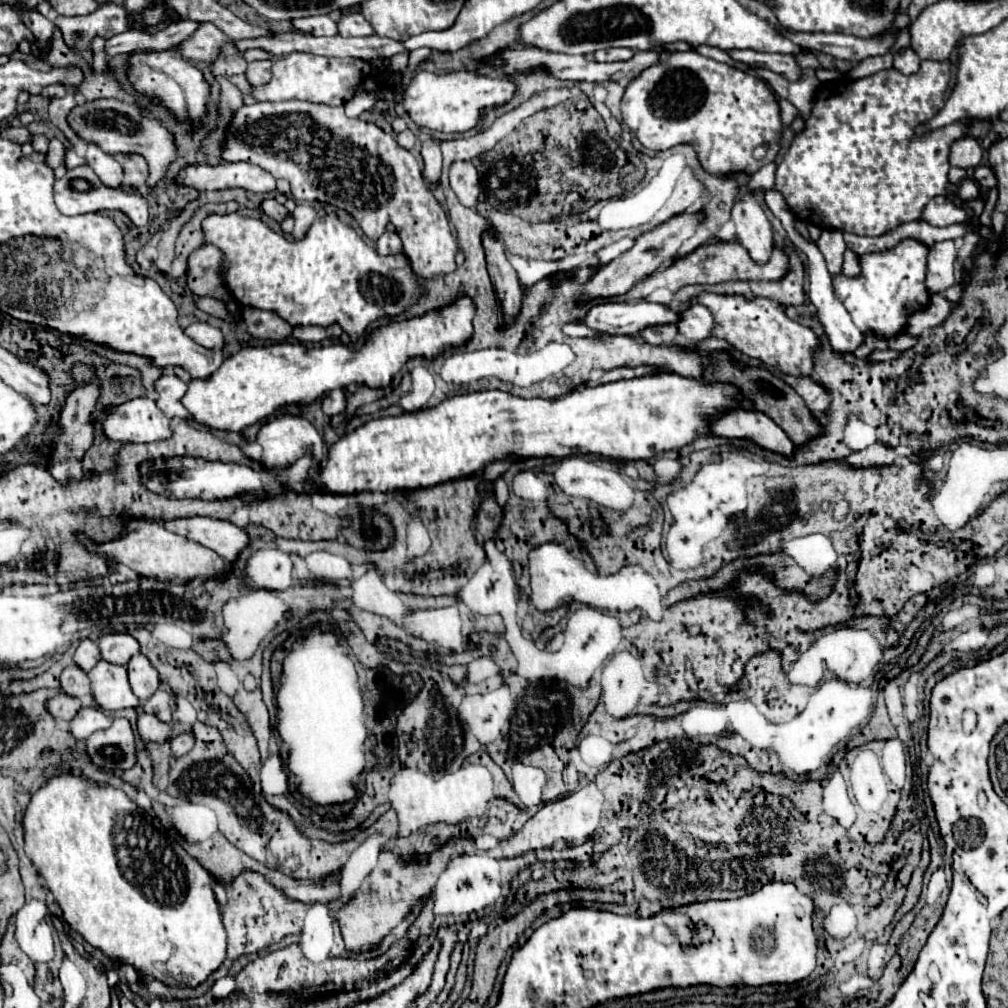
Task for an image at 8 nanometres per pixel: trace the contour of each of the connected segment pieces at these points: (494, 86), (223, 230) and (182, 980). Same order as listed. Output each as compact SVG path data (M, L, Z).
M419 71L405 89L405 109L413 121L444 133L463 133L479 123L485 107L505 105L515 93L515 85L501 79L489 79L477 73L429 73Z
M237 213L231 215L209 215L203 221L205 241L219 247L225 253L225 281L235 297L235 301L243 307L255 307L265 311L275 311L293 327L297 325L321 325L329 327L331 323L339 323L345 333L349 333L351 341L357 341L365 329L379 317L395 317L403 313L413 299L417 297L417 275L405 263L403 255L387 255L381 257L375 249L371 249L349 225L341 223L335 213L329 213L317 219L307 231L305 239L291 241L283 235L273 233L259 219L241 217Z
M59 775L53 777L45 787L41 787L37 793L33 793L31 803L27 805L25 817L25 853L31 859L31 863L37 867L39 875L47 881L49 891L55 895L55 901L59 903L63 911L63 919L75 929L89 945L103 951L109 959L127 963L135 967L143 975L151 975L153 979L173 985L173 987L197 987L201 985L213 971L217 971L225 957L227 957L227 935L225 927L221 923L221 911L219 903L215 899L215 893L211 889L211 875L169 835L169 831L161 825L159 819L147 815L143 809L139 809L123 791L113 789L109 785L93 785L85 783L79 775Z

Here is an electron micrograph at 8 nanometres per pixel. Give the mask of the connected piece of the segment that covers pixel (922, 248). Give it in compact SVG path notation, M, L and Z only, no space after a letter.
M903 239L893 249L861 255L861 273L857 277L845 277L843 273L831 275L835 297L845 305L863 335L879 335L885 339L901 335L909 315L929 305L929 291L925 285L927 253L929 247L925 243Z

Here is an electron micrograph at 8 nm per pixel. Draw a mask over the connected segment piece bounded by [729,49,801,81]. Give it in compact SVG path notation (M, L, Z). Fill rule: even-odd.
M743 49L743 51L729 51L733 61L745 63L749 67L761 67L761 69L769 69L789 81L799 81L801 79L801 69L797 65L797 59L793 55L781 55L781 53L759 53L759 51L751 51L751 49Z

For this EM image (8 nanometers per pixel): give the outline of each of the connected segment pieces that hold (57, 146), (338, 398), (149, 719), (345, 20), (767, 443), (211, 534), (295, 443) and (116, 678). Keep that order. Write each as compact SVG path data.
M51 139L51 141L49 141L49 149L47 149L47 153L45 153L45 163L47 163L47 167L51 167L51 169L59 167L61 161L63 161L63 155L65 155L63 143L61 143L59 139Z
M335 389L333 393L329 393L323 399L323 413L327 417L333 417L333 415L339 415L343 411L345 411L345 393L341 389Z
M141 713L137 719L137 733L145 743L163 743L171 735L171 725L159 721L155 715Z
M359 11L343 13L337 27L339 27L339 35L343 37L369 37L375 33L373 27L365 21L365 17Z
M735 409L711 425L711 431L725 439L753 441L765 451L779 453L783 457L795 455L793 441L785 431L765 413L755 409Z
M189 517L165 523L165 529L197 541L217 551L229 563L235 563L239 553L249 545L249 535L229 521L217 521L211 517Z
M283 415L277 417L269 423L265 423L257 435L257 443L263 447L263 457L261 461L273 469L287 469L291 467L291 463L295 463L299 457L309 455L313 459L309 477L313 477L319 471L319 463L325 455L325 445L323 445L323 437L317 433L317 429L303 417L293 417L293 415Z
M99 661L89 673L91 691L101 709L117 711L127 707L139 707L139 699L131 691L127 681L127 669L121 665L111 665L107 661Z

